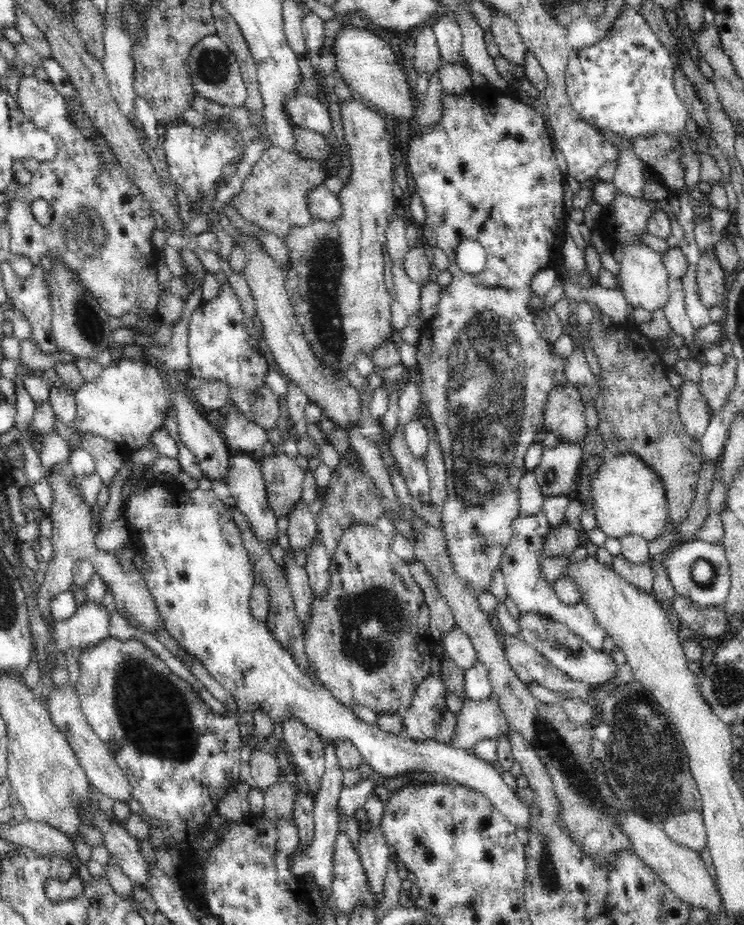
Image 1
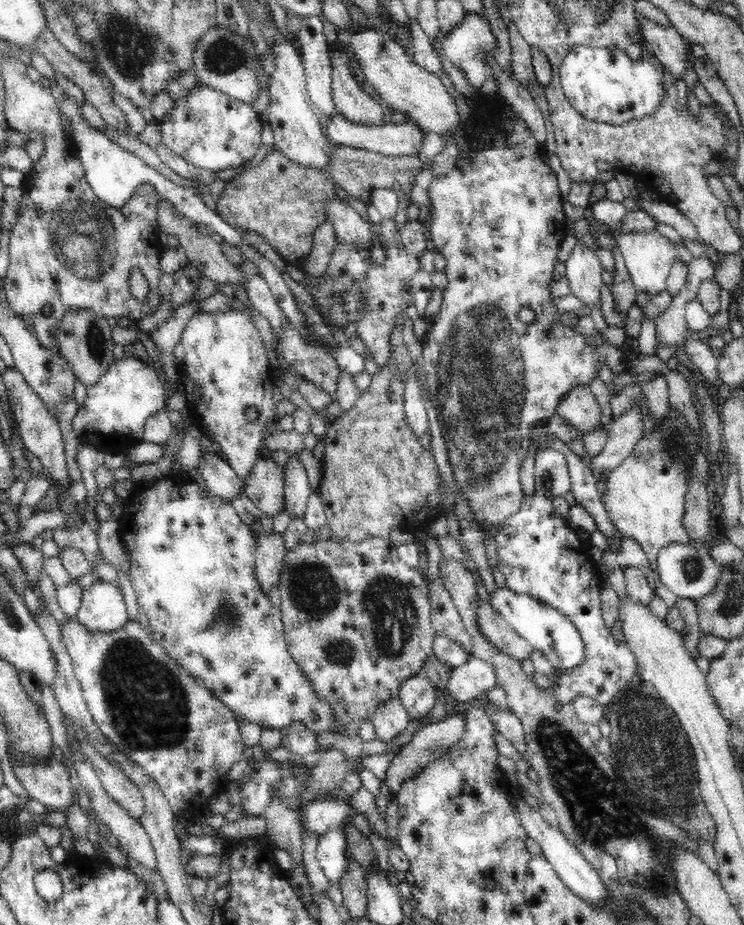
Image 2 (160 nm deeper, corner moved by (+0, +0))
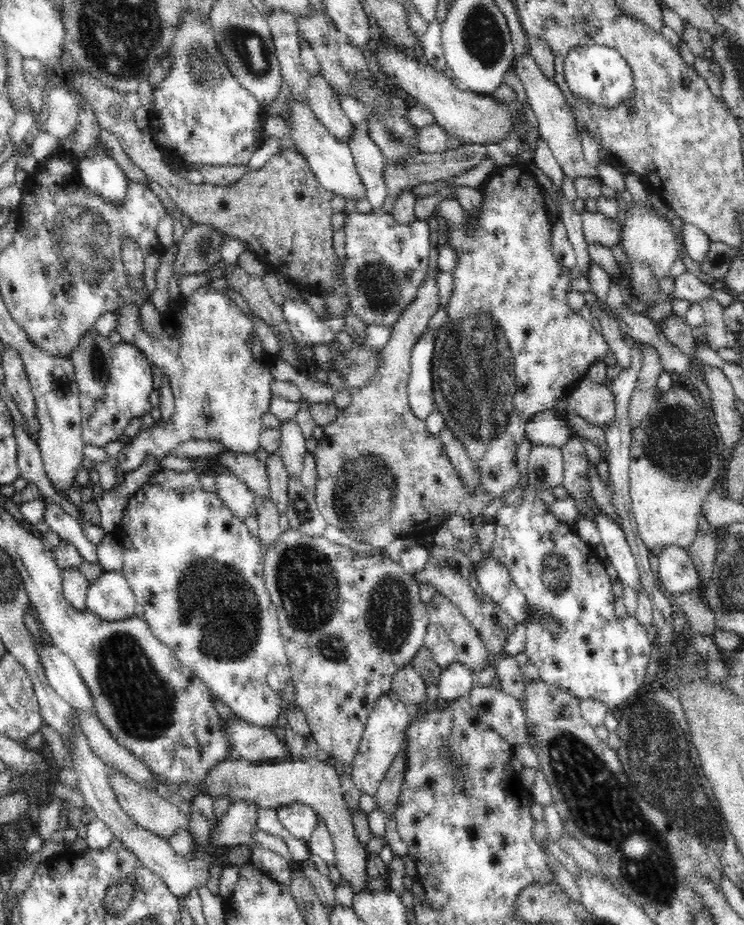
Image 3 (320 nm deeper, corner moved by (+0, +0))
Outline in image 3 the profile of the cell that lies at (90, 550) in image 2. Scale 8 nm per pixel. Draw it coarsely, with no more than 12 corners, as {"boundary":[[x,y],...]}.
{"boundary":[[14,422],[20,476],[74,519],[79,509],[50,482],[38,445]]}

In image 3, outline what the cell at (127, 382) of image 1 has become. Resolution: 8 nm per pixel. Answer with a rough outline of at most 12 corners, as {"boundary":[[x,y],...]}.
{"boundary":[[113,345],[109,380],[81,422],[81,442],[103,448],[152,410],[152,364]]}

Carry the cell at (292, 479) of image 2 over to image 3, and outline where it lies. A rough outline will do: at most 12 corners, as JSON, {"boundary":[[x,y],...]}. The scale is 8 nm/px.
{"boundary":[[296,418],[279,424],[278,452],[289,477],[300,477],[306,437]]}

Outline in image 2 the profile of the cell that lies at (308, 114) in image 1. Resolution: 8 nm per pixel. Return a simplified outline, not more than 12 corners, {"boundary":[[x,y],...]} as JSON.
{"boundary":[[321,117],[336,145],[385,156],[417,155],[425,132],[406,120],[356,126]]}

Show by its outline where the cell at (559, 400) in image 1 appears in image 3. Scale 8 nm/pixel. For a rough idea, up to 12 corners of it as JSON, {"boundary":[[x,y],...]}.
{"boundary":[[584,377],[569,391],[568,409],[590,424],[614,421],[616,399]]}

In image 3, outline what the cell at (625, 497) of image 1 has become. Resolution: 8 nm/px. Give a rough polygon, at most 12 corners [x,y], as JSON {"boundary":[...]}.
{"boundary":[[672,385],[632,429],[630,497],[656,556],[694,542],[720,438]]}

